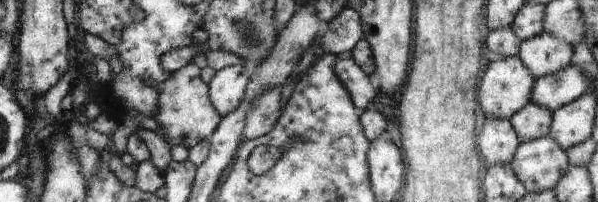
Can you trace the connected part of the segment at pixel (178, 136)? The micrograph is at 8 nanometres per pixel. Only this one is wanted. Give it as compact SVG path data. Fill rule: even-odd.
M193 63L172 73L167 81L156 83L152 87L158 91L158 113L153 119L160 125L159 135L171 146L183 146L190 150L203 140L209 139L223 119L212 106L209 99L208 84L200 77L201 70Z

